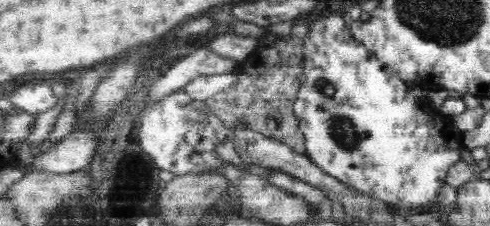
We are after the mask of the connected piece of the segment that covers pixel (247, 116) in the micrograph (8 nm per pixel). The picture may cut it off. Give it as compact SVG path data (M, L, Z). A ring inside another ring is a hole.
M295 23L288 37L277 35L274 42L258 41L257 48L234 67L233 82L225 90L206 100L212 113L218 116L228 129L234 129L237 124L244 122L303 154L304 136L300 133L299 121L294 113L294 102L303 82L303 57L299 52L300 41L305 34L307 25Z

